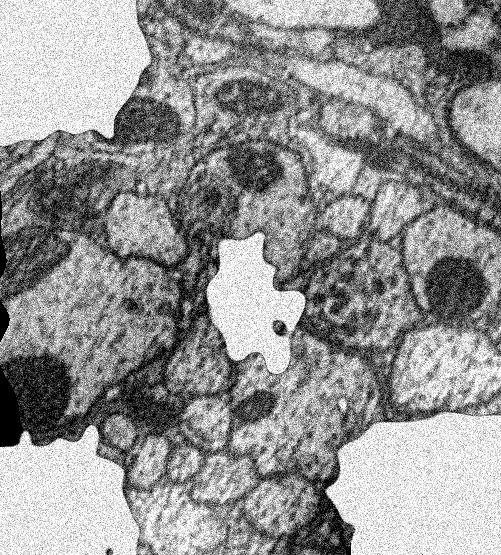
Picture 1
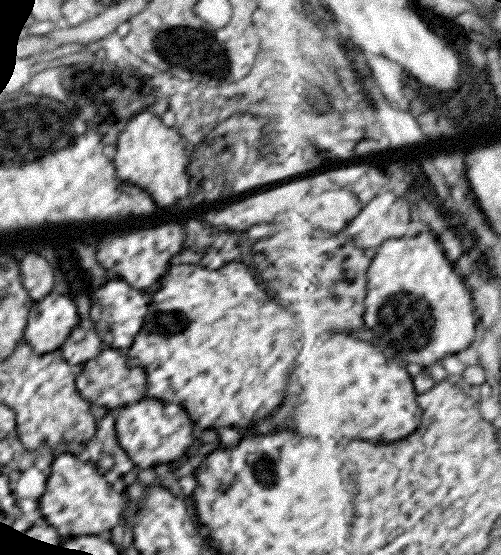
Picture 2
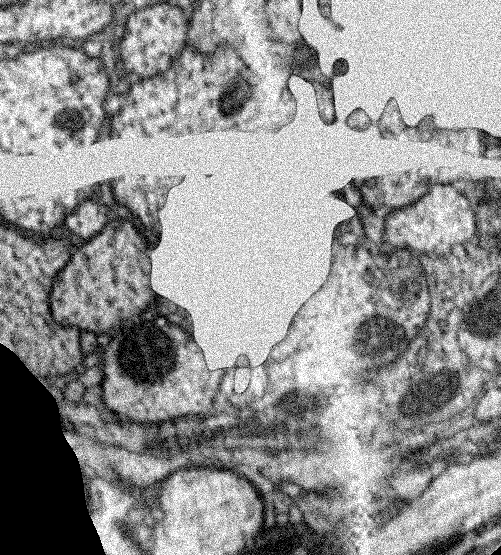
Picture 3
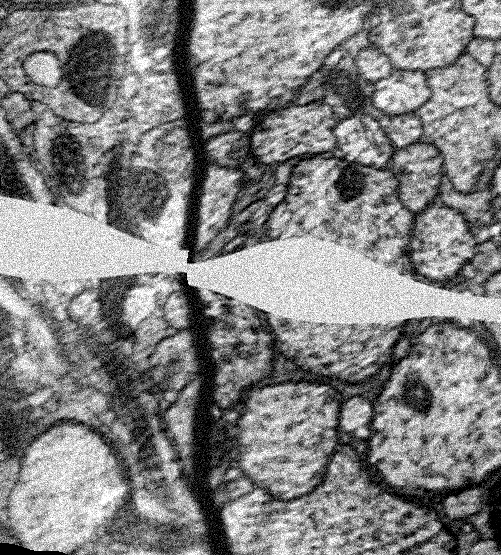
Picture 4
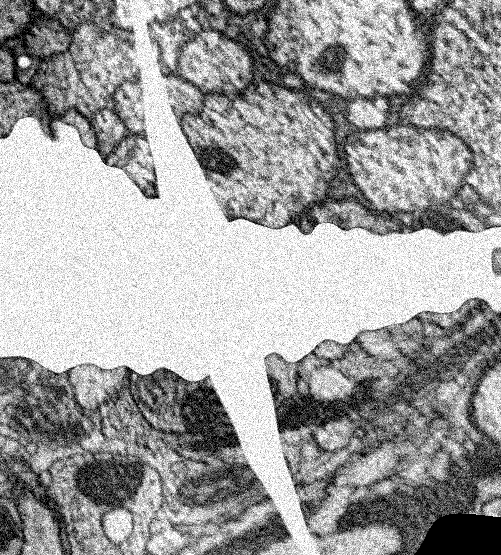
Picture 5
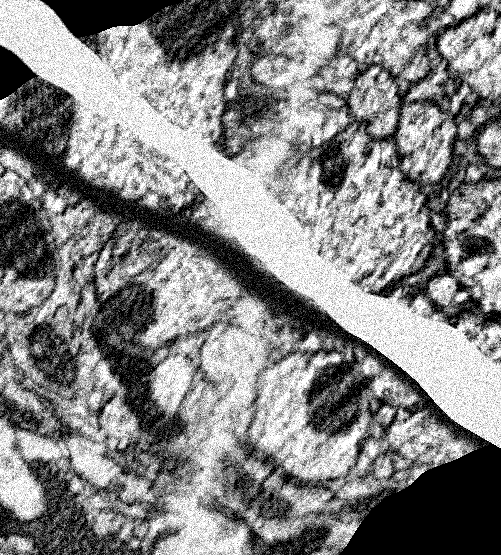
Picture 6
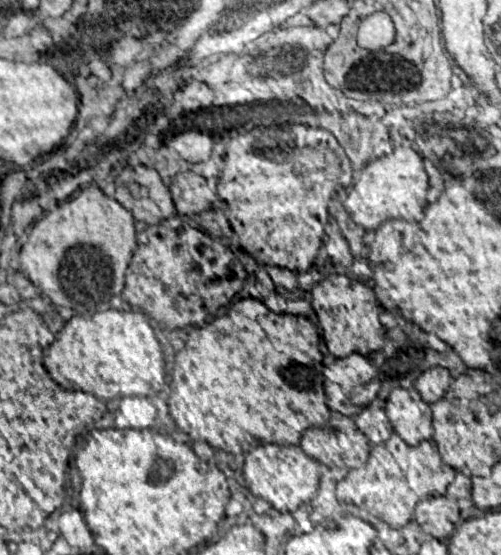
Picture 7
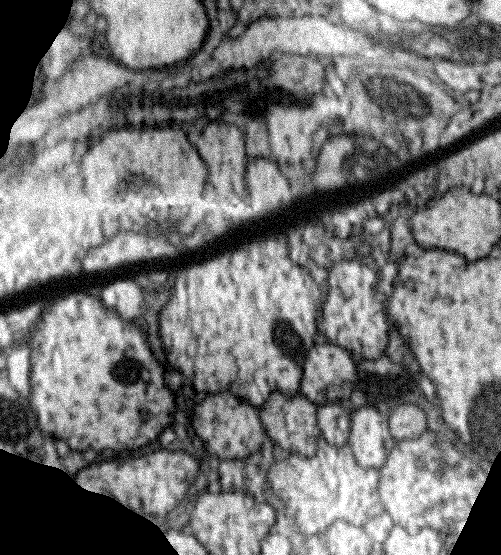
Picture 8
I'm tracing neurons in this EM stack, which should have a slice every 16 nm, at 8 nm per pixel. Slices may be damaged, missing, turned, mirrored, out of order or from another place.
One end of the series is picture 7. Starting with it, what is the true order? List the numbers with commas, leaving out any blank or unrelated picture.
7, 4, 5, 6, 2, 3, 8, 1

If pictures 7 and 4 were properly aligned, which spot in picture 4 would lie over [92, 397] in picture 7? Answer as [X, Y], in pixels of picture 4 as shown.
[334, 456]

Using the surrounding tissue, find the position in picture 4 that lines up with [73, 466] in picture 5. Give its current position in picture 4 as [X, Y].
[115, 29]

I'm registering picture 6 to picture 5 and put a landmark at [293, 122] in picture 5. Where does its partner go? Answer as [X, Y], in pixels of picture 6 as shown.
[400, 237]

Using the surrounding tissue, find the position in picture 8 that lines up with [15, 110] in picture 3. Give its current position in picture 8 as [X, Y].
[76, 393]

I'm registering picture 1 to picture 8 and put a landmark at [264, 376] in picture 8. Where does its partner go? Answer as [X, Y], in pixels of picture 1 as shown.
[265, 447]

